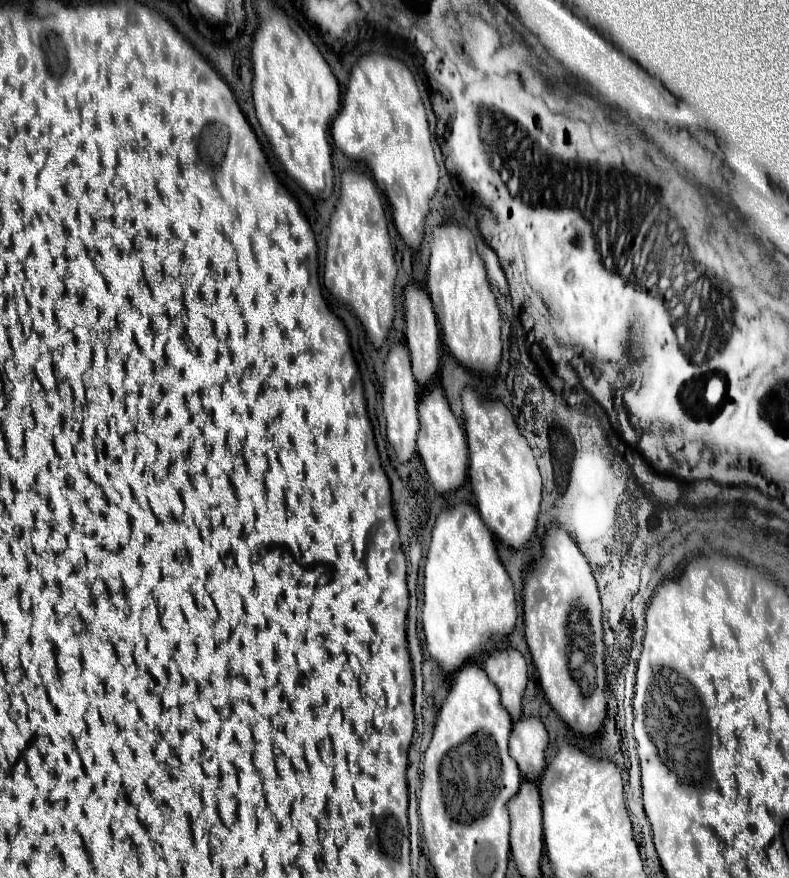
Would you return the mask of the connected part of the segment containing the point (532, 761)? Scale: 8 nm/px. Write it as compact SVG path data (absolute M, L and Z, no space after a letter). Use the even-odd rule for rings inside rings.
M521 717L513 723L509 753L517 761L525 779L539 779L545 767L545 749L549 737L545 725L537 717Z

